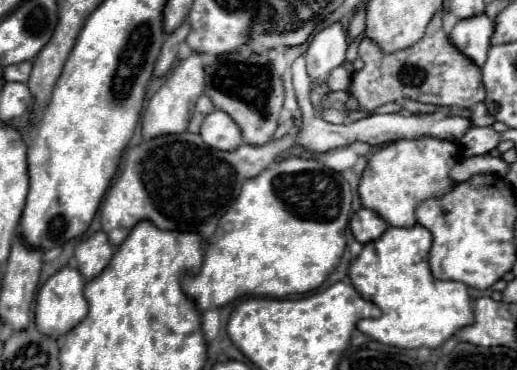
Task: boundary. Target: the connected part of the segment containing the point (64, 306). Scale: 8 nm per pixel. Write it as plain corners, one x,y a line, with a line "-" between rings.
66,265
62,269
58,269
38,291
36,327
40,327
40,331
44,331
44,335
60,337
60,335
68,333
72,327
76,327
76,323
80,323
80,319
84,319
86,313
88,313
88,301
84,299
84,277
80,275
80,271
76,267

